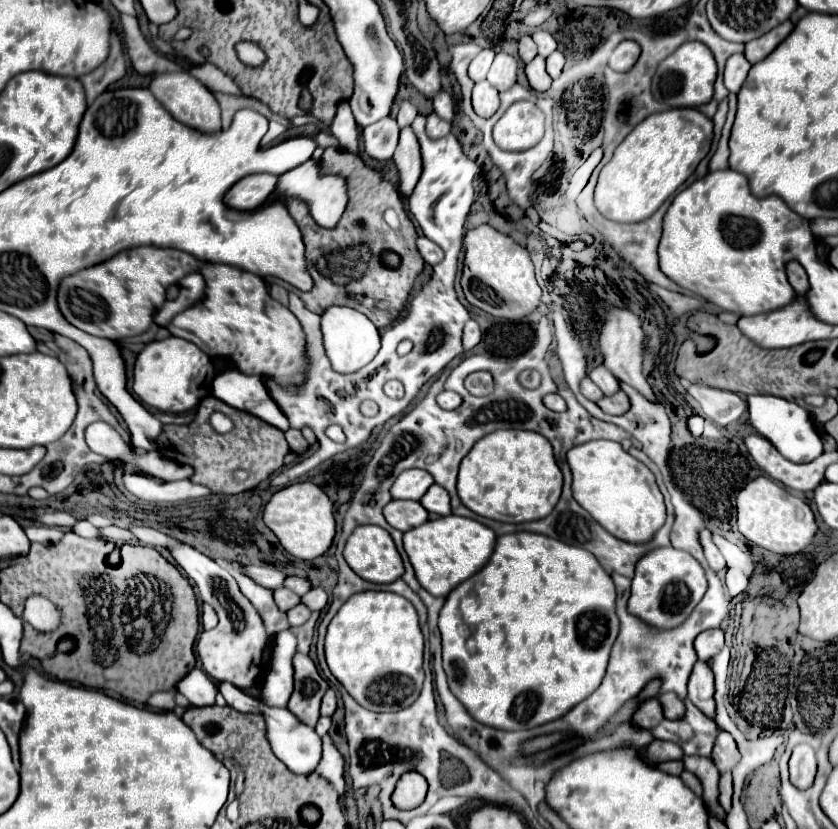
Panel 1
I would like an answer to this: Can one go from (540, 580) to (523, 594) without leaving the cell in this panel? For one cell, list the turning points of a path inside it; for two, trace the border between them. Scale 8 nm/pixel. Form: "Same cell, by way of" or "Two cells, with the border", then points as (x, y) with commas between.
Same cell, by way of (527, 581)

